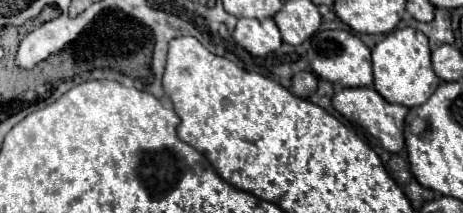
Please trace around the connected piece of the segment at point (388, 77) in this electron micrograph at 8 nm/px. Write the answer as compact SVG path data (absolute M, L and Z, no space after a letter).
M397 29L385 35L383 41L379 41L373 47L373 87L375 91L389 103L399 103L405 107L417 107L423 105L431 95L433 89L441 83L441 79L433 73L431 67L431 49L427 37L413 29Z

